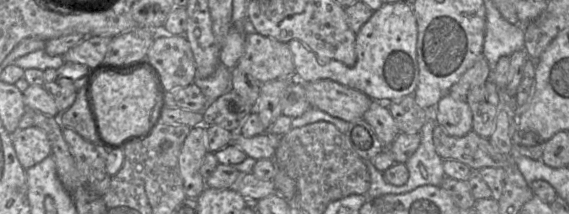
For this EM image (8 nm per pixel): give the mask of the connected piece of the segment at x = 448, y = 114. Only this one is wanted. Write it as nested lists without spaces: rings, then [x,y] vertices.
[[[444,95],[435,106],[437,125],[455,137],[463,137],[473,130],[473,116],[467,102]]]

